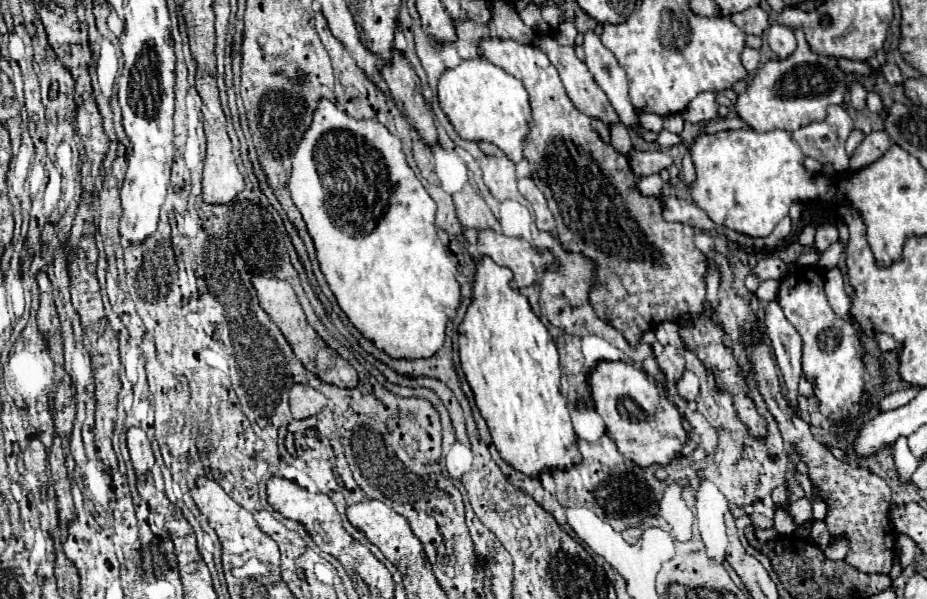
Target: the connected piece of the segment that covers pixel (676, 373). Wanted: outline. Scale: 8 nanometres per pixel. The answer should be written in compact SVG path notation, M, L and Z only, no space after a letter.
M664 346L662 354L656 358L662 372L666 374L668 380L680 380L682 372L684 372L684 356L678 348L674 346Z

